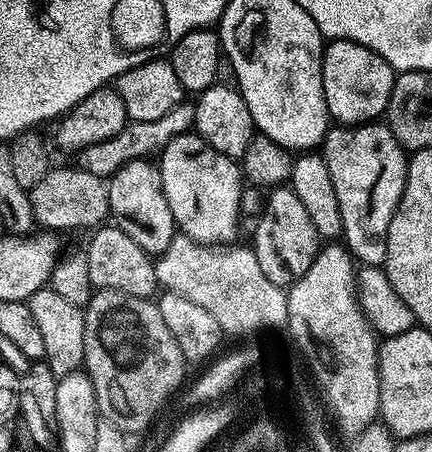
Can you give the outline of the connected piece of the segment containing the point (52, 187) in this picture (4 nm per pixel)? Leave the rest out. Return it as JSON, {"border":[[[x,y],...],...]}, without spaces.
{"border":[[[76,165],[50,168],[47,176],[39,180],[29,191],[29,210],[34,223],[49,232],[61,230],[85,230],[96,228],[110,217],[109,187],[106,179],[91,176],[91,172]]]}

